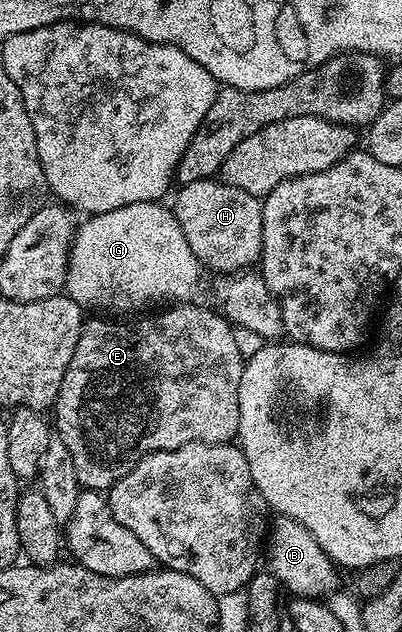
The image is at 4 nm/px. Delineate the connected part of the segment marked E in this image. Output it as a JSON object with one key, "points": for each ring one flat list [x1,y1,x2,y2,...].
{"points":[[177,303,177,304,174,304,174,305,173,305,173,306,172,306,172,307,169,307,169,308,166,308,166,309,165,309,165,310,164,310,164,311,161,311,161,312,165,312,165,311,166,311,166,313,161,313,161,314,159,314,159,315,158,315,158,317,157,317,157,318,153,318,153,317,145,317,145,318,143,318,143,319,142,319,142,321,137,321,137,322,135,322,135,323,134,323,134,325,132,325,132,323,131,323,131,322,129,322,129,319,97,319,97,320,101,320,101,321,93,321,93,319,89,319,89,320,86,320,86,322,85,322,85,324,84,324,84,325,82,325,82,327,81,327,81,334,80,334,80,335,79,335,79,343,75,343,75,355,71,355,71,363,67,363,67,371,66,371,66,372,65,372,65,374,64,374,64,375,63,375,63,383,62,383,62,384,61,384,61,386,60,386,60,387,59,387,59,395,58,395,58,396,57,396,57,399,56,399,56,402,55,402,55,410,56,410,56,409,57,409,57,425,56,425,56,421,55,421,55,433,56,433,56,436,59,436,59,437,61,437,61,438,62,438,62,439,63,439,63,443,67,443,67,451,71,451,71,463,75,463,75,475,76,475,76,476,77,476,77,478,78,478,78,479,79,479,79,483,80,483,80,484,81,484,81,485,82,485,82,486,83,486,83,487,84,487,84,488,85,488,85,489,86,489,86,490,89,490,89,491,108,491,108,489,109,489,109,488,110,488,110,487,112,487,112,485,114,485,114,483,115,483,115,482,117,482,117,481,118,481,118,480,119,480,119,479,123,479,123,475,127,475,127,474,128,474,128,473,130,473,130,472,131,472,131,471,132,471,132,470,133,470,133,468,134,468,134,467,135,467,135,463,139,463,139,459,143,459,143,458,144,458,144,457,145,457,145,456,146,456,146,455,148,455,148,453,158,453,158,452,159,452,159,451,167,451,167,450,168,450,168,449,178,449,178,448,179,448,179,447,183,447,183,446,184,446,184,445,186,445,186,444,187,444,187,443,195,443,195,442,196,442,196,441,198,441,198,442,199,442,199,443,207,443,207,444,208,444,208,445,223,445,223,444,226,444,226,443,229,443,229,442,232,442,232,441,233,441,233,440,234,440,234,438,236,438,236,437,237,437,237,436,238,436,238,434,239,434,239,383,240,383,240,382,241,382,241,380,242,380,242,379,243,379,243,371,244,371,244,370,245,370,245,363,246,363,246,358,245,358,245,357,244,357,244,356,243,356,243,353,242,353,242,357,241,357,241,347,242,347,242,348,243,348,243,345,242,345,242,342,241,342,241,341,240,341,240,340,239,340,239,337,236,337,236,335,235,335,235,334,233,334,233,331,234,331,234,332,235,332,235,329,234,329,234,326,233,326,233,325,232,325,232,324,231,324,231,322,230,322,230,320,229,320,229,319,228,319,228,317,226,317,226,316,224,316,224,315,222,315,222,314,221,314,221,313,220,313,220,312,217,312,217,311,214,311,214,313,212,313,212,311,211,311,211,310,209,310,209,309,204,309,204,307,203,307,203,306,201,306,201,305,193,305,193,304,194,304,194,303]]}

